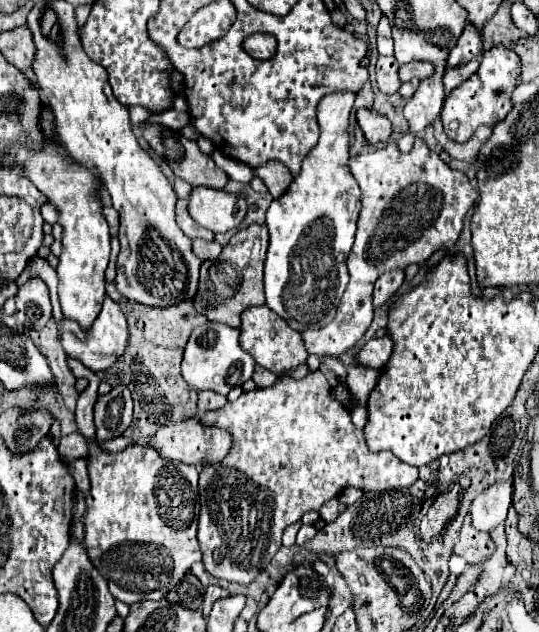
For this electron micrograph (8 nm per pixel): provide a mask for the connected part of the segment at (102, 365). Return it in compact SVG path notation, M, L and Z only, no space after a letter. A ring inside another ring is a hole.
M108 295L104 299L104 307L100 311L100 315L96 317L90 333L82 333L82 329L78 329L78 325L74 325L74 321L62 321L60 327L60 343L64 347L64 351L78 359L84 367L88 367L90 371L98 373L98 371L108 371L112 369L112 365L122 357L122 353L128 347L128 323L124 313L120 311L120 305L114 303Z

